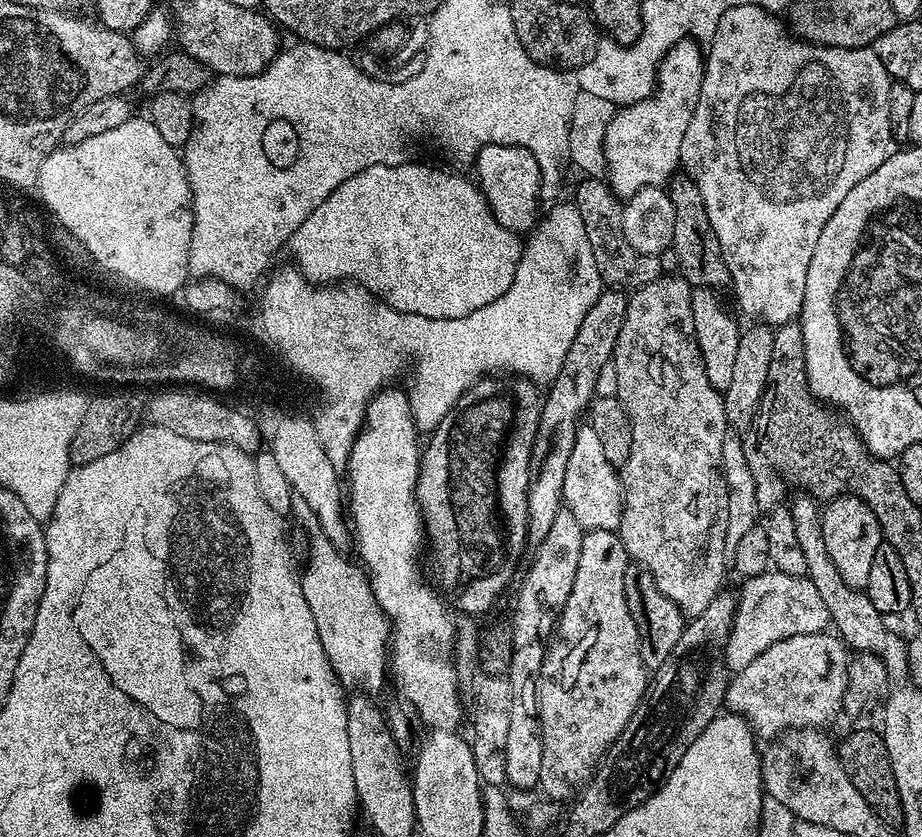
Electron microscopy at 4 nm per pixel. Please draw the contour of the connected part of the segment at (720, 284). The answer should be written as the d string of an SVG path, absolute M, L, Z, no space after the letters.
M678 174L669 181L667 192L674 206L674 230L670 247L678 264L677 271L693 288L714 288L722 290L731 285L729 267L726 266L717 235L710 226L702 194L697 184L688 176Z

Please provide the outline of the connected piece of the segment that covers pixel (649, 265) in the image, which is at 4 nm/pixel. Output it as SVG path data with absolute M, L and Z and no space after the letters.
M584 178L581 181L581 184L576 188L574 203L578 214L582 214L582 222L586 226L586 238L590 238L590 250L594 254L594 262L598 266L601 281L616 290L635 290L654 282L662 274L662 268L660 268L661 257L640 254L626 242L626 237L620 225L624 208L621 197L617 196L603 179Z

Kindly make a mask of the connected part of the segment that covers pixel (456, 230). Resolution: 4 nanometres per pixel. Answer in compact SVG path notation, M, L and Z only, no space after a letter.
M428 164L370 166L354 178L346 178L294 230L290 249L295 267L313 284L361 284L399 312L422 314L422 318L466 318L510 290L522 251L521 237L496 221L487 198L469 180Z

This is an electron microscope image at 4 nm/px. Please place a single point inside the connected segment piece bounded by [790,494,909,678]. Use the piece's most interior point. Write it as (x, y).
(858, 623)

